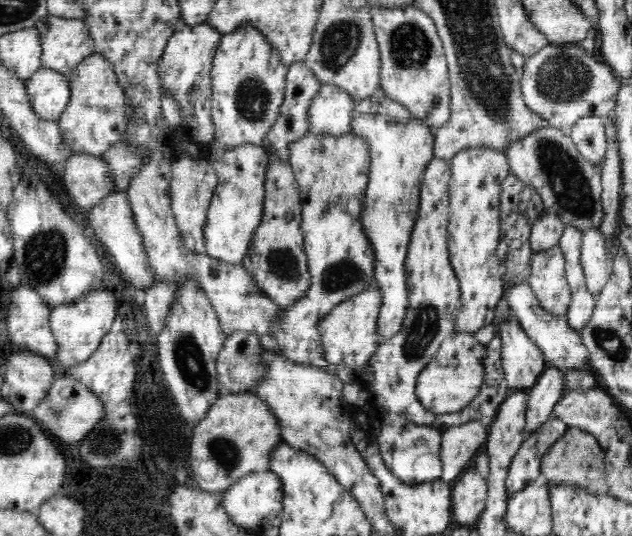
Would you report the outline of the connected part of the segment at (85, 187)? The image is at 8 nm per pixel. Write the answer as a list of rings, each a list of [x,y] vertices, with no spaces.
[[[71,153],[63,162],[55,167],[61,178],[61,182],[67,188],[70,196],[73,197],[74,204],[79,208],[93,208],[105,195],[112,193],[112,178],[108,176],[108,168],[104,164],[102,157],[87,153]]]

